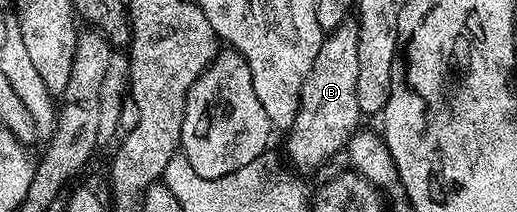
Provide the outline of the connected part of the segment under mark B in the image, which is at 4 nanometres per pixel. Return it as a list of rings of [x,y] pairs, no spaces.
[[[348,20],[330,31],[324,37],[321,48],[317,52],[317,60],[313,60],[313,68],[309,68],[309,76],[301,88],[299,111],[293,120],[291,129],[286,131],[287,154],[291,162],[299,170],[315,170],[323,166],[335,153],[342,151],[352,134],[360,127],[361,115],[357,104],[357,40],[359,39],[358,21]]]

